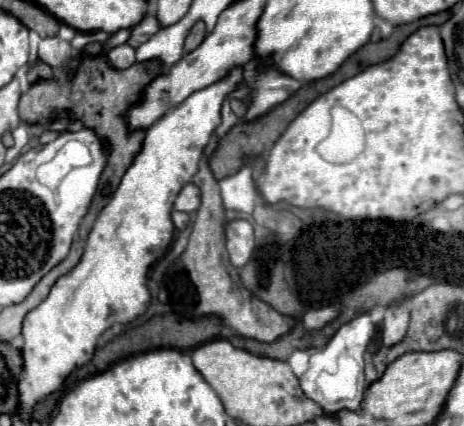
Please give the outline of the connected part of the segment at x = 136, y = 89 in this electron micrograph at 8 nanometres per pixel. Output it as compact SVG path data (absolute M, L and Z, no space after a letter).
M83 54L81 64L73 78L63 82L57 78L51 78L51 80L37 80L35 84L31 84L31 88L25 94L21 94L19 116L27 124L37 124L37 122L47 124L51 120L51 114L61 112L65 108L73 110L73 120L81 118L85 126L95 128L99 136L111 142L111 154L109 154L109 162L107 162L107 170L103 178L111 184L111 188L115 188L123 172L131 164L133 156L139 152L141 140L143 140L143 132L133 132L133 134L127 132L123 112L139 98L143 84L149 84L149 80L153 80L157 74L161 74L159 60L149 60L143 64L133 64L125 70L117 70L115 66L111 66L109 58L103 54L99 56Z

